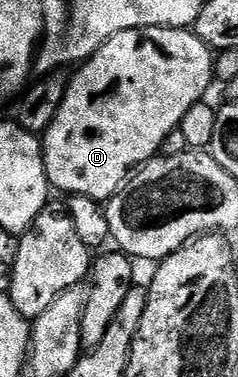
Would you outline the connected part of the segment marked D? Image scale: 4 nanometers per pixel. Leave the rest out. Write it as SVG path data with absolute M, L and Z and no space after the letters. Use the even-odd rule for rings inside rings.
M167 27L163 29L131 29L130 31L122 31L110 38L98 52L83 62L76 71L76 74L74 72L71 74L66 99L62 99L54 123L50 123L48 132L43 134L44 166L46 167L49 186L53 190L61 189L64 195L86 195L90 199L104 203L107 202L109 197L113 197L129 180L133 170L151 161L160 153L166 135L170 135L173 131L179 129L180 121L186 115L186 111L190 111L190 107L201 104L205 100L204 92L211 85L214 85L214 53L196 36L195 32L188 29L169 29Z

